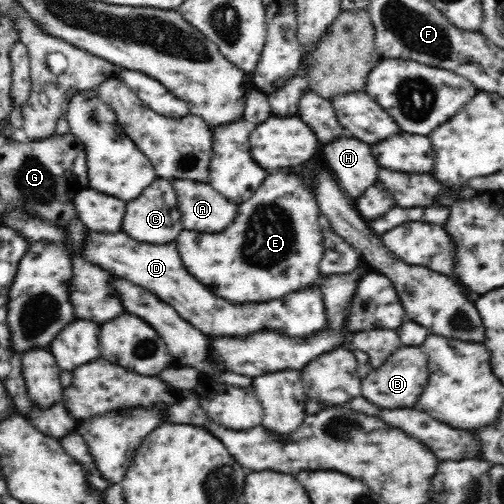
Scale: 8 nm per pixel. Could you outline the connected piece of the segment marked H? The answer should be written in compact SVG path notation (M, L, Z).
M343 131L320 148L325 166L334 174L340 188L353 199L376 182L378 163L372 158L370 144Z

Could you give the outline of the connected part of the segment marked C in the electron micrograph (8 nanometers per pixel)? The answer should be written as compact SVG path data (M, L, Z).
M158 177L138 198L128 201L126 206L122 220L122 231L138 242L171 243L185 229L181 221L179 198L169 180Z

